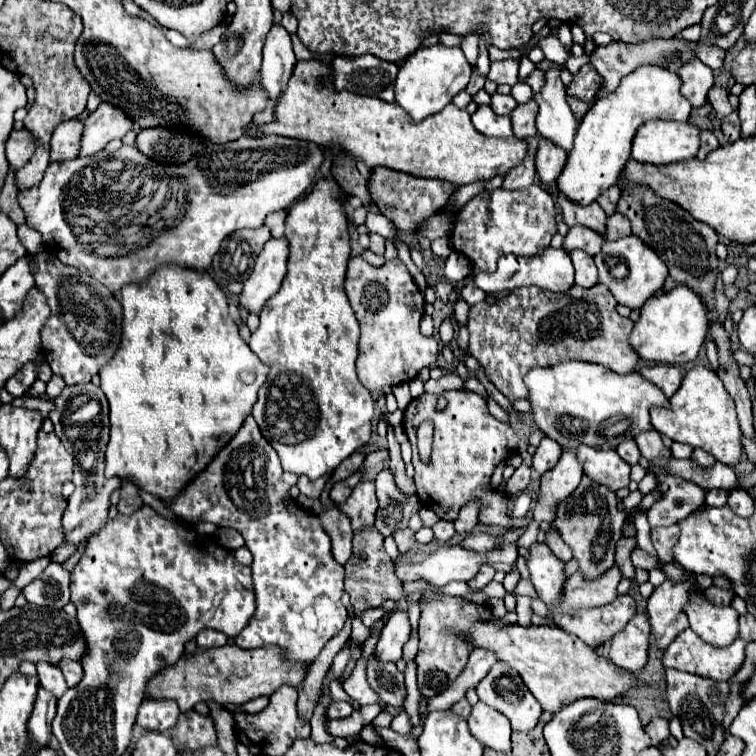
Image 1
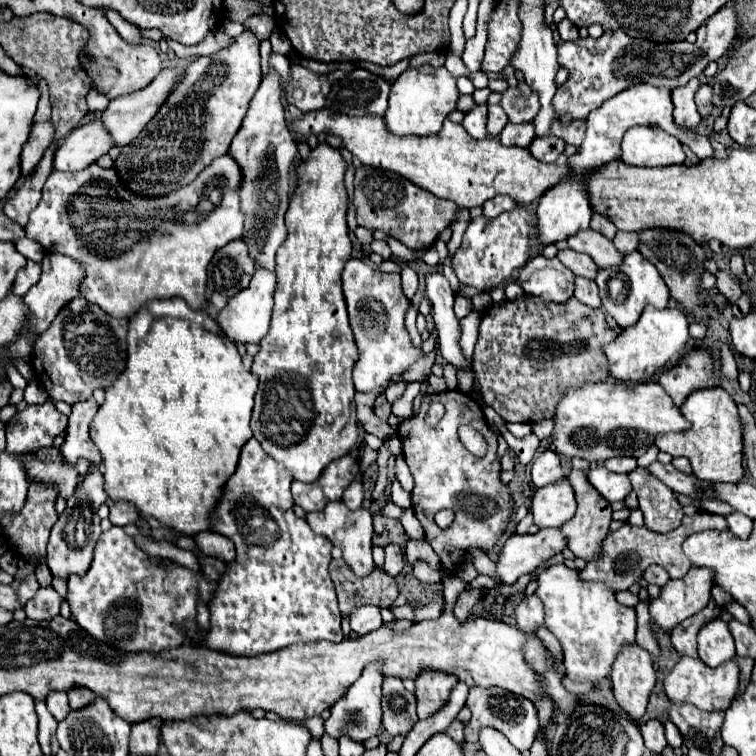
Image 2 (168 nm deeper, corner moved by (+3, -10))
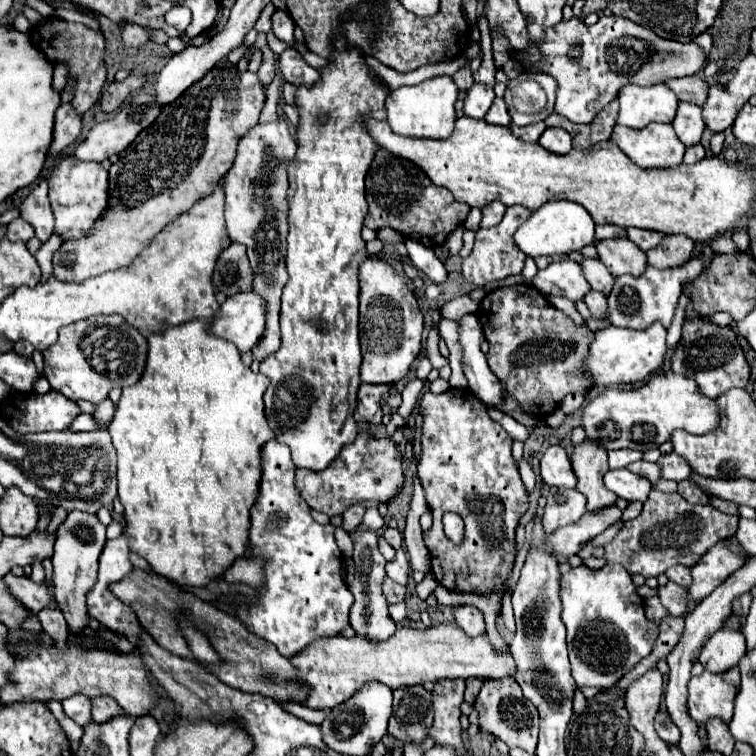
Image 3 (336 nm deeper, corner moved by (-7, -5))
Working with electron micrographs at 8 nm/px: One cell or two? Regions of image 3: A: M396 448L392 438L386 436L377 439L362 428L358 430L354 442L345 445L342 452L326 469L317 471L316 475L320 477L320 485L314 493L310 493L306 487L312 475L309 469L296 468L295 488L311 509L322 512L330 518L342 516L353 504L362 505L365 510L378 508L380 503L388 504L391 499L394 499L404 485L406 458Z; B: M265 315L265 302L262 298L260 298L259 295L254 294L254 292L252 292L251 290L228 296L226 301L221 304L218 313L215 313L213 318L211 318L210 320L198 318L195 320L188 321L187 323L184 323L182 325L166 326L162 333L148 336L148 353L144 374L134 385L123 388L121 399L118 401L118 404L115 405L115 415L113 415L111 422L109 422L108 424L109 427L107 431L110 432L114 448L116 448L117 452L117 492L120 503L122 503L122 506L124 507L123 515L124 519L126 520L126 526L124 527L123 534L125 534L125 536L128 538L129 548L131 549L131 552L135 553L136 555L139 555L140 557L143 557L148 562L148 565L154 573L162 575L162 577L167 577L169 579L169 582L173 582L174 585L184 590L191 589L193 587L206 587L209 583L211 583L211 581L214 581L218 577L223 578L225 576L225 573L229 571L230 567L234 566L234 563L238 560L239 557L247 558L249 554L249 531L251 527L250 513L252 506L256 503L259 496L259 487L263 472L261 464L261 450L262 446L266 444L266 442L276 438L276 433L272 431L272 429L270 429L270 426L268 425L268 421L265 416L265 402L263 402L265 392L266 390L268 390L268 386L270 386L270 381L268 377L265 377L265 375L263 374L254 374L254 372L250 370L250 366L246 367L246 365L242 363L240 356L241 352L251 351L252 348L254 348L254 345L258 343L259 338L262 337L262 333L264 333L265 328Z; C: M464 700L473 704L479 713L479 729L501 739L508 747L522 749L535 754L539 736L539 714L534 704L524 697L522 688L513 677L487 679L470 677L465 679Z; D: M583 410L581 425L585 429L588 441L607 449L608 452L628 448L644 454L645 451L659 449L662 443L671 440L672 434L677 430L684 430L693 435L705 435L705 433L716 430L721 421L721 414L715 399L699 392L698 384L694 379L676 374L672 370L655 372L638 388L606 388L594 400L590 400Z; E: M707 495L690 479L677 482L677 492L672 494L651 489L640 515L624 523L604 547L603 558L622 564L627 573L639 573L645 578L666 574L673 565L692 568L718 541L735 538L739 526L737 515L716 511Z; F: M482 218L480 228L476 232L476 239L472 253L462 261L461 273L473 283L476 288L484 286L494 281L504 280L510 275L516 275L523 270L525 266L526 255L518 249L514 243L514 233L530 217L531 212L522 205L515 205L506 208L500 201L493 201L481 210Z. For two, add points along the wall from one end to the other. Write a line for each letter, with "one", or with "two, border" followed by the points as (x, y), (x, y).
A: one
B: two, border (210, 320), (207, 328), (216, 336), (229, 340), (240, 352)
C: two, border (485, 680), (474, 697), (473, 703)
D: one
E: two, border (677, 492), (690, 503), (708, 504)
F: two, border (506, 208), (503, 216), (495, 225), (480, 228)

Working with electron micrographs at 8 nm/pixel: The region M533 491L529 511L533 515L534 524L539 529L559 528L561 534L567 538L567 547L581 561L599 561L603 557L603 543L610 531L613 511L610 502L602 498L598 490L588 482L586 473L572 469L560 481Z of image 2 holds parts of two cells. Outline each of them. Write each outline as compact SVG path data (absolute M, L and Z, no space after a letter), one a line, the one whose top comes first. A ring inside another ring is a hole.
M572 469L567 478L572 488L574 488L577 509L574 516L564 522L559 530L567 538L567 547L576 558L581 558L581 561L587 563L599 561L600 557L603 557L603 543L608 537L610 522L613 520L611 504L608 500L602 498L598 490L588 482L586 473L583 470Z
M567 477L533 491L529 511L539 529L559 528L576 513L575 492Z

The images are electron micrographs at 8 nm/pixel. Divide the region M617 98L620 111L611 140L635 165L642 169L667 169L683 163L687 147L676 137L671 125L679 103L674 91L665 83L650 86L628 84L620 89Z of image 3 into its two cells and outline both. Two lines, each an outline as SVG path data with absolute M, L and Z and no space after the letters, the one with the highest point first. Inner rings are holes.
M665 83L650 86L634 84L620 89L617 124L643 128L649 123L671 124L676 116L679 99Z
M649 123L643 128L615 124L611 140L626 156L642 169L667 169L683 163L687 147L676 137L671 124Z

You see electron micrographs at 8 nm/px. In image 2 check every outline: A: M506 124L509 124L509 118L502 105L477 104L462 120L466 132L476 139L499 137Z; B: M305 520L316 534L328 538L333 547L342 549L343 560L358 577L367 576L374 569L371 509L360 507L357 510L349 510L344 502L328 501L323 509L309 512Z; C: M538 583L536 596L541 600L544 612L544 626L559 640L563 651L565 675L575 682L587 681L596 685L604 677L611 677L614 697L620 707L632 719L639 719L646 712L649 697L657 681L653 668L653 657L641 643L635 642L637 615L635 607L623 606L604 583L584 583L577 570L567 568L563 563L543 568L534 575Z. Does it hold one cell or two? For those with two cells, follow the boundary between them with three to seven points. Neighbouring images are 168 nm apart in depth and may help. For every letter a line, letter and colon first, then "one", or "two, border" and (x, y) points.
A: two, border (487, 106), (486, 128), (489, 136)
B: one
C: two, border (634, 642), (627, 642), (619, 649), (610, 666), (610, 675)

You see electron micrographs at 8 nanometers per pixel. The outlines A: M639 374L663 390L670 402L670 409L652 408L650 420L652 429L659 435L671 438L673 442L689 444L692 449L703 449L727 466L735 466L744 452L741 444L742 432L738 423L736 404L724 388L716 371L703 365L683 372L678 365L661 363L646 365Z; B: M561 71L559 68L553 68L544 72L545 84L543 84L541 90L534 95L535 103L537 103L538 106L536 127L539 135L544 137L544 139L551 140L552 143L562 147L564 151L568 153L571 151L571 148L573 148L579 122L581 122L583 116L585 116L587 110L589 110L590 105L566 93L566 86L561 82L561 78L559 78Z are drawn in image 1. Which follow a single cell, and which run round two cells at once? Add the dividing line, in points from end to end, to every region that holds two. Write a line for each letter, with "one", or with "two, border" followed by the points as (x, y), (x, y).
A: two, border (684, 372), (680, 386), (669, 399)
B: two, border (566, 93), (565, 101), (578, 122)

